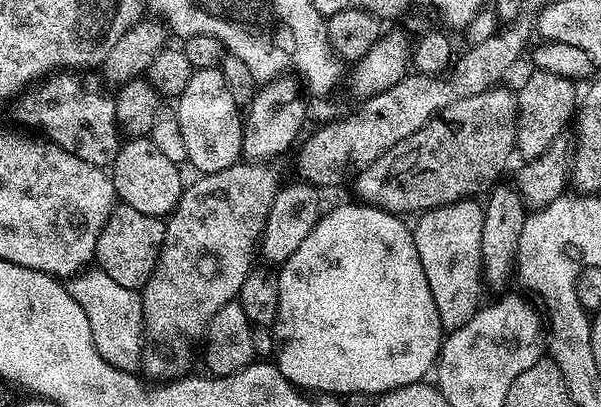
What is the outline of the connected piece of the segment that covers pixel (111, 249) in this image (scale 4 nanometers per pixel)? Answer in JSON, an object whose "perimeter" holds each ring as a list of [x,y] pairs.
{"perimeter":[[[116,205],[111,211],[105,228],[101,228],[94,261],[98,269],[106,272],[117,284],[136,292],[142,291],[144,284],[159,263],[159,250],[163,246],[164,236],[164,219],[145,216],[145,212],[137,212],[137,208]]]}

